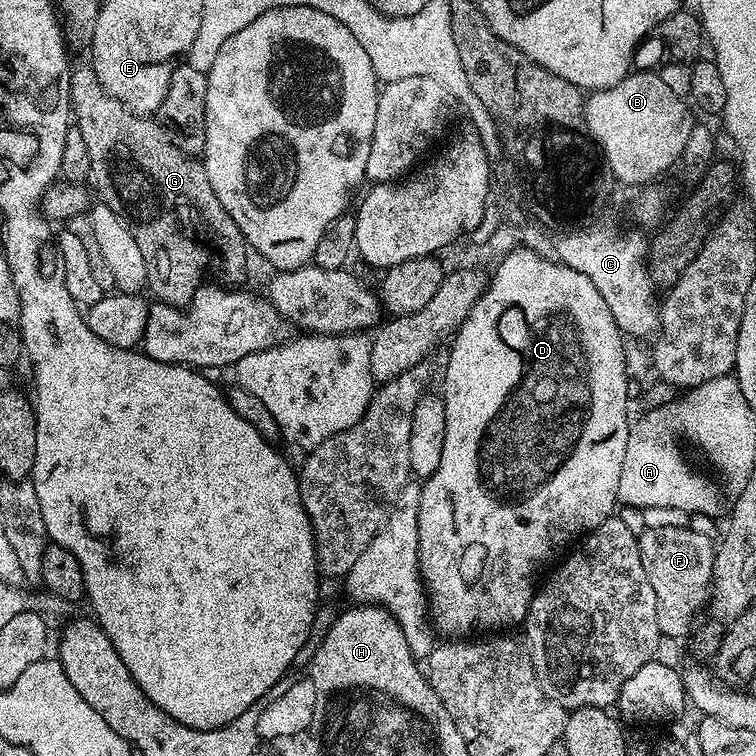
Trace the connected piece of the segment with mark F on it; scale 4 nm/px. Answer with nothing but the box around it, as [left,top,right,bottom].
[638,526,716,640]

